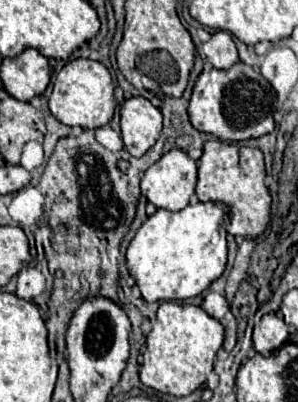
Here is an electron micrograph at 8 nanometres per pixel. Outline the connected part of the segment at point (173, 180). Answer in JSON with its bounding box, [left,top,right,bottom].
[140,149,196,211]

